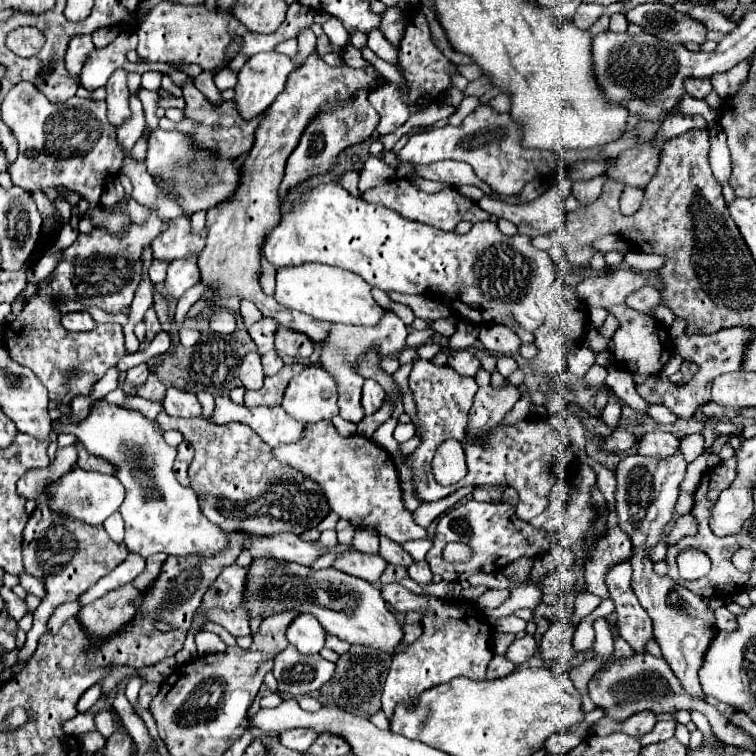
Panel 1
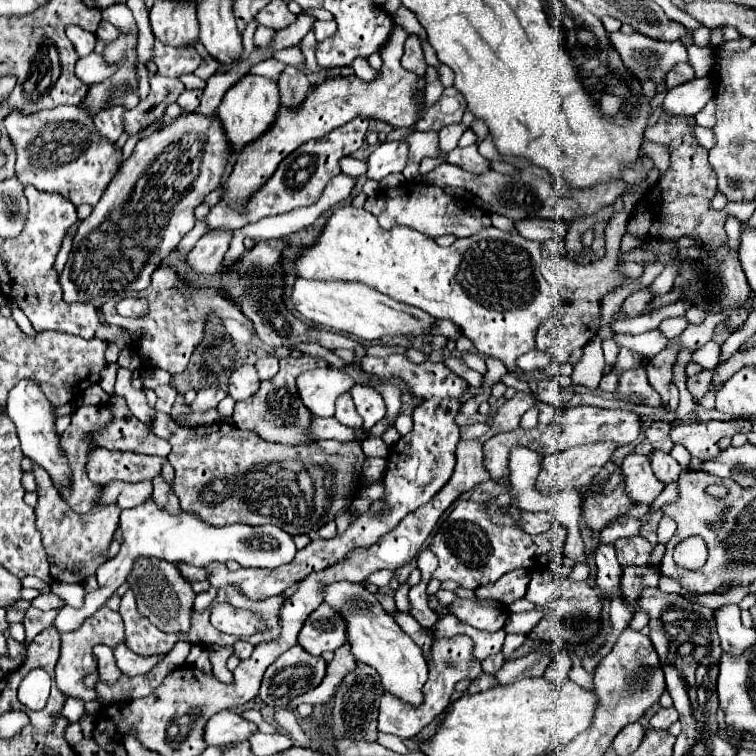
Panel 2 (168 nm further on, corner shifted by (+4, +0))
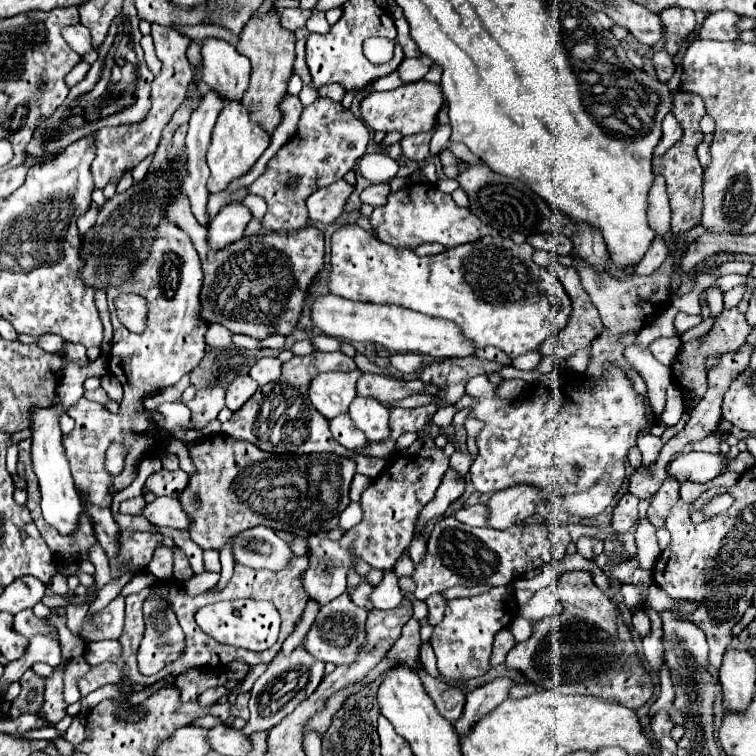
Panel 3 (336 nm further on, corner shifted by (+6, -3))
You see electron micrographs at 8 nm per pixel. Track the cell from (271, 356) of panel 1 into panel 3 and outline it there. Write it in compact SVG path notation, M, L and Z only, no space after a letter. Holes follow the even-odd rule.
M261 358L251 370L249 376L259 384L269 384L273 380L277 380L277 376L281 376L281 362L277 358Z

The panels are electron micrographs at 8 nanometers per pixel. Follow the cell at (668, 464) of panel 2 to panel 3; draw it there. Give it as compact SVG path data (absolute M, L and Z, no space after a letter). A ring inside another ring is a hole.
M665 478L661 490L657 490L653 494L653 498L651 498L651 506L647 510L649 522L655 528L663 528L665 526L665 518L669 516L669 510L675 506L677 500L679 500L679 486L673 484L673 480Z

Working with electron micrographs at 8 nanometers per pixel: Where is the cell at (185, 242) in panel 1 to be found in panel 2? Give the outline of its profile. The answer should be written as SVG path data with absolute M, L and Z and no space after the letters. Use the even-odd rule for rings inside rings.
M363 117L363 119L353 119L347 125L333 129L331 133L327 133L321 139L311 139L311 141L303 143L299 149L295 149L291 155L287 155L283 159L283 163L279 165L279 169L275 171L271 181L267 181L267 185L263 185L263 189L259 189L259 193L255 193L255 201L251 201L251 205L247 205L247 213L231 213L227 209L227 205L217 203L203 221L207 223L209 231L217 231L217 229L233 231L247 223L255 223L263 217L281 215L281 213L293 211L297 207L309 207L309 205L317 203L323 189L329 185L329 181L341 173L337 161L345 155L355 153L361 147L365 133L367 133L367 119Z

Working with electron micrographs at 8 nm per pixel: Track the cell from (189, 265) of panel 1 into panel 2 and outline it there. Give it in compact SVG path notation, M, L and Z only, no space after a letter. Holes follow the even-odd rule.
M205 233L187 255L187 265L197 275L213 275L229 249L231 233Z

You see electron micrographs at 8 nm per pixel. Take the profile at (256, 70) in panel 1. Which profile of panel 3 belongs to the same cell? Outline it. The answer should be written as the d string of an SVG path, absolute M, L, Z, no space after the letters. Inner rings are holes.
M241 104L225 106L217 118L217 124L213 128L211 146L207 150L207 166L211 170L211 176L207 180L207 190L211 194L227 190L227 186L235 178L251 170L251 166L259 160L259 156L265 152L267 146L269 146L269 136L265 136L265 132L261 132L261 128L257 128L257 124L249 120L249 112L245 112L245 106Z

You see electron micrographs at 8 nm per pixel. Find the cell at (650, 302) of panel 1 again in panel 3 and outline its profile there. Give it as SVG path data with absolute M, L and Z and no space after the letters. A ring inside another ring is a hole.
M725 274L725 276L721 276L721 278L717 280L715 286L723 288L723 290L731 290L731 288L737 286L737 284L745 284L745 280L747 280L747 276L741 276L741 274Z

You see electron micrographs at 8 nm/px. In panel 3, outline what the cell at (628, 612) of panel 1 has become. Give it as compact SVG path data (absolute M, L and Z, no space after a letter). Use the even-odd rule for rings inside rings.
M583 536L577 540L577 552L585 558L591 558L591 556L603 552L603 542L593 536Z

